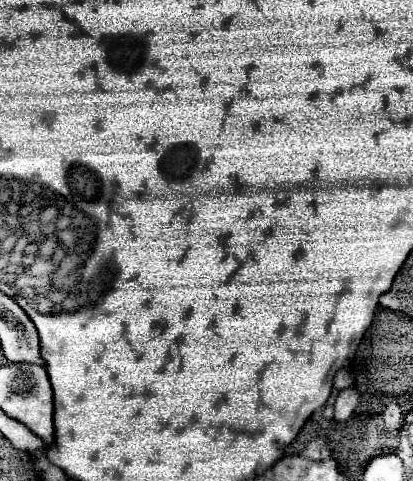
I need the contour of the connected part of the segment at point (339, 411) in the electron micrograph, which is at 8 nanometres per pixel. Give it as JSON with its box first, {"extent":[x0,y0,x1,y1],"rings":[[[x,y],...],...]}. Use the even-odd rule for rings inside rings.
{"extent":[334,387,360,421],"rings":[[[350,387],[346,391],[340,391],[338,397],[336,397],[336,403],[334,403],[334,419],[346,421],[354,413],[358,401],[360,401],[360,395],[358,395],[356,389]]]}

